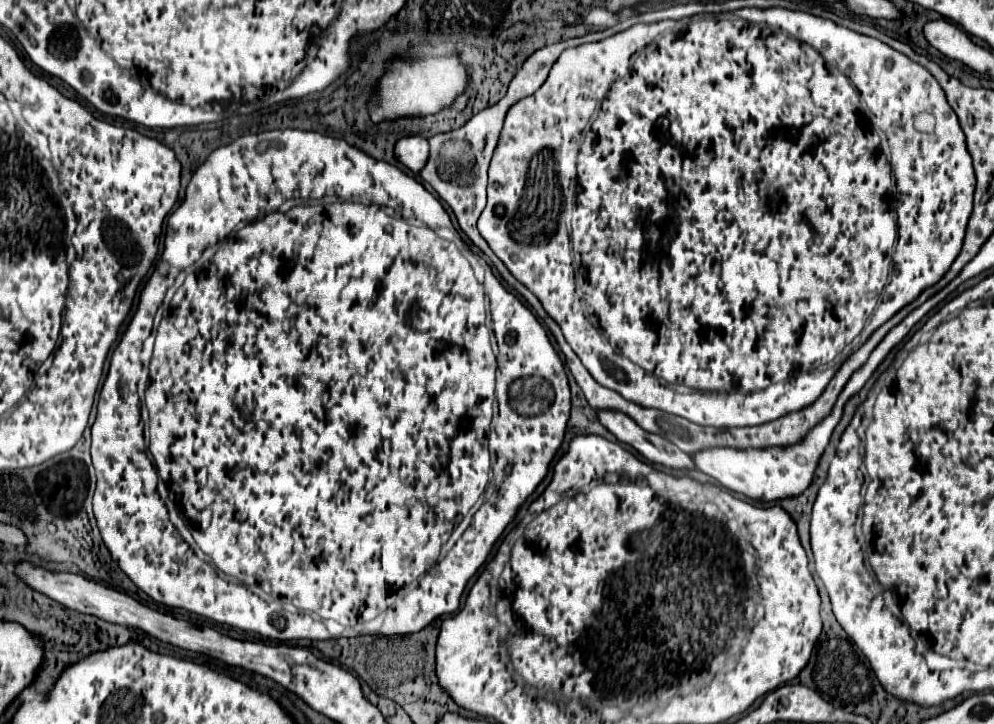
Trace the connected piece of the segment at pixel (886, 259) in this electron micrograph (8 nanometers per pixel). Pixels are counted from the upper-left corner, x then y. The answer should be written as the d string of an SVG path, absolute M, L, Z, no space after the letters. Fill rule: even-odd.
M780 6L766 8L766 10L744 8L744 10L724 12L724 14L702 14L702 16L694 16L694 18L686 18L686 20L662 20L658 24L638 24L638 26L632 26L632 28L628 28L624 32L618 32L618 34L606 38L606 40L564 50L560 54L560 58L556 60L556 64L552 66L548 80L530 98L520 100L518 104L514 104L508 110L506 122L504 122L504 128L502 128L502 134L500 134L500 142L496 146L496 152L494 152L488 176L490 176L490 182L488 182L488 204L486 204L486 210L482 212L482 216L480 216L477 222L477 228L480 234L482 234L482 238L488 242L488 246L492 248L492 252L496 252L496 256L506 264L506 268L512 272L512 276L516 280L520 280L530 292L534 292L536 298L546 308L546 312L558 322L558 326L564 332L566 342L578 354L578 358L582 360L582 364L586 366L586 370L590 372L590 376L598 384L602 384L604 388L610 388L610 390L618 392L622 398L626 398L626 400L630 400L630 402L634 402L638 406L656 408L656 410L662 410L666 414L682 416L682 418L686 418L686 420L690 420L694 424L714 426L714 428L760 426L760 424L778 420L778 418L782 418L782 416L786 416L790 412L796 412L796 410L802 410L802 408L814 404L814 400L818 400L818 396L826 390L826 384L832 380L834 372L838 372L838 368L842 366L842 362L854 350L858 350L862 346L864 340L862 340L860 334L862 334L864 326L866 326L866 338L868 338L876 328L880 328L884 322L888 322L898 310L902 310L904 306L908 306L910 302L914 302L922 294L922 290L934 286L948 272L950 264L960 254L960 248L962 248L962 242L964 242L968 218L972 214L972 196L974 196L974 186L976 186L972 158L970 158L970 154L966 150L966 136L964 136L964 132L960 128L958 116L952 110L952 106L948 104L942 86L936 82L936 78L922 64L912 62L908 56L904 56L902 52L890 48L888 44L884 44L884 42L880 42L876 38L868 38L864 34L858 34L854 30L838 26L832 20L826 20L826 18L820 18L820 16L812 16L812 14L800 12L800 10L780 8ZM920 112L930 112L930 114L936 116L936 132L934 132L934 136L922 134L922 132L918 132L914 128L912 118L916 114L920 114ZM894 168L896 168L898 200L895 200L895 196L897 195L891 193L894 184L892 176ZM572 252L574 252L574 260L578 260L578 272L582 272L580 270L582 266L580 266L580 258L578 258L576 252L614 252L614 256L618 256L618 272L614 272L614 280L618 280L618 284L614 284L614 288L610 288L610 292L594 292L594 288L590 288L590 284L586 284L586 270L584 270L582 272L582 292L584 294L582 294L578 290L576 278L574 278ZM842 252L850 252L850 264L844 264L844 270L838 266L838 264L842 264L842 260L846 260L846 256L842 256ZM830 264L836 264L834 266L834 268L838 268L836 272L844 274L844 276L838 276L838 280L830 280L830 276L834 274L834 270L830 270ZM680 384L686 386L686 388L690 388L690 390L688 392L676 390L676 386L680 386Z

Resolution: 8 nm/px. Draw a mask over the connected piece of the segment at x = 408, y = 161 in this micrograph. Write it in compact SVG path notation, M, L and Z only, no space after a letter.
M408 136L408 138L402 138L396 142L394 154L408 170L418 174L426 166L426 160L430 156L430 146L428 146L426 138Z

